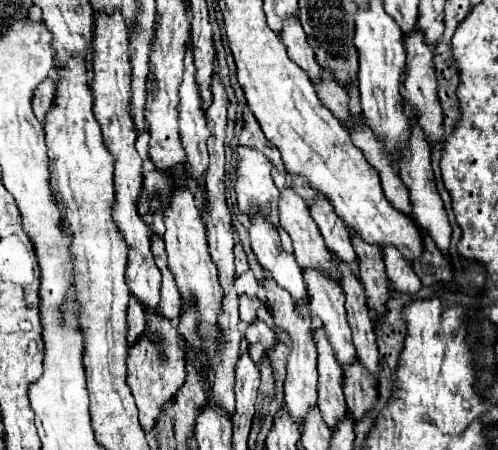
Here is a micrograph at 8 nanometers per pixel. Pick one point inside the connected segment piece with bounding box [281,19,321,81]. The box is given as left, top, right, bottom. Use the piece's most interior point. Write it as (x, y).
(293, 36)

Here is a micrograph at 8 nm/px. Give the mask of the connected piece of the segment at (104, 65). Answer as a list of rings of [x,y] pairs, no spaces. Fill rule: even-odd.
[[[115,11],[113,15],[95,15],[95,39],[93,39],[93,113],[97,123],[103,131],[103,143],[107,151],[115,159],[115,205],[113,205],[113,221],[117,223],[127,249],[129,249],[129,261],[127,261],[127,283],[131,293],[147,307],[147,315],[157,311],[159,303],[159,287],[161,287],[161,273],[155,265],[155,259],[149,251],[149,229],[145,227],[145,221],[141,219],[137,211],[137,195],[141,195],[141,167],[143,157],[135,149],[135,123],[131,117],[131,95],[129,95],[129,33],[125,27],[125,21],[121,17],[121,11]]]

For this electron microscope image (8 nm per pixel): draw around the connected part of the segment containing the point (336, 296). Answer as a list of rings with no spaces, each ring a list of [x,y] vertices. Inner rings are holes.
[[[313,269],[303,271],[303,277],[307,283],[313,315],[323,321],[323,329],[337,355],[339,365],[349,367],[349,363],[353,363],[357,355],[351,339],[351,327],[345,311],[345,295],[341,287],[337,287],[337,283],[329,283],[325,275]]]

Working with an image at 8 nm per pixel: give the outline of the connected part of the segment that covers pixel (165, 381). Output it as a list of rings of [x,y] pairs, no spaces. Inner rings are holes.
[[[157,313],[157,319],[147,321],[143,335],[137,339],[135,345],[129,347],[129,355],[127,355],[127,383],[137,401],[139,423],[145,431],[153,429],[155,419],[161,413],[163,405],[177,393],[177,389],[185,381],[185,361],[187,361],[187,353],[183,349],[175,323],[171,319],[165,319],[161,313]],[[149,327],[157,327],[157,331],[161,331],[163,347],[157,347],[157,345],[153,345],[153,339],[147,339]],[[161,355],[165,355],[165,361],[159,359]]]

